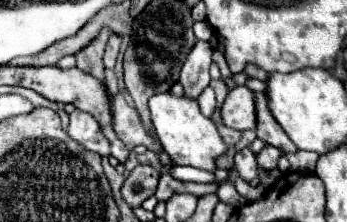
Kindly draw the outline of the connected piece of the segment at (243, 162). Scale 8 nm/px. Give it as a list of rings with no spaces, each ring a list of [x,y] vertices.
[[[244,147],[242,151],[238,151],[236,153],[236,157],[234,157],[234,167],[238,169],[238,173],[240,173],[240,177],[244,179],[244,181],[252,181],[252,179],[256,179],[258,177],[258,165],[256,165],[256,155],[252,153],[252,149],[250,147]]]

